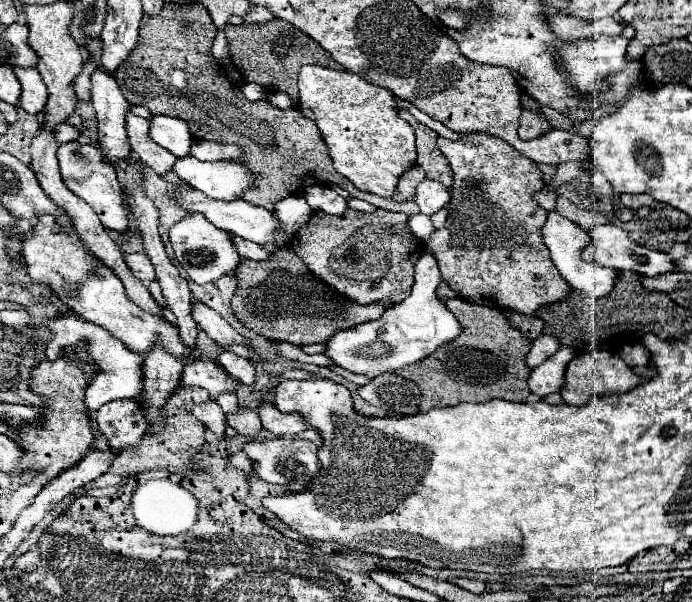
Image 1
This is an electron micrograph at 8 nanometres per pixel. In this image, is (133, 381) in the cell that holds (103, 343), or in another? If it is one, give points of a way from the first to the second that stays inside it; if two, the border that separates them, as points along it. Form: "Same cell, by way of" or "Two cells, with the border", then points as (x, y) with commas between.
Same cell, by way of (117, 363)

